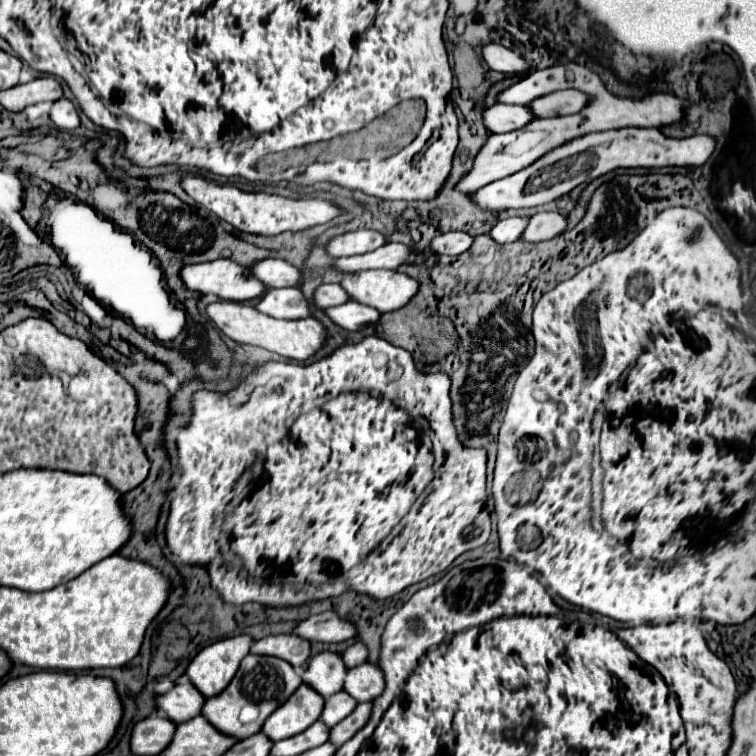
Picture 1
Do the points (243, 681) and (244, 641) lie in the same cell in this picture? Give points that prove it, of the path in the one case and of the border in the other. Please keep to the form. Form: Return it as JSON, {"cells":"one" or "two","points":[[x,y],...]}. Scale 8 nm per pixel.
{"cells":"two","points":[[206,698],[214,697],[225,690],[225,687],[229,685],[231,679],[235,676],[241,661],[249,654]]}

